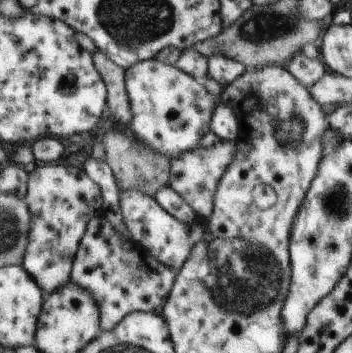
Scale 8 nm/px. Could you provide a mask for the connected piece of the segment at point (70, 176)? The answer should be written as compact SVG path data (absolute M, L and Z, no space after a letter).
M64 163L60 166L55 164L39 164L32 170L32 178L29 183L29 208L33 212L33 229L30 236L29 251L26 252L24 266L36 278L37 282L45 290L46 295L53 295L65 287L73 279L74 266L78 252L81 249L89 225L98 216L98 212L104 205L104 192L101 186L84 172L84 169L70 167Z

